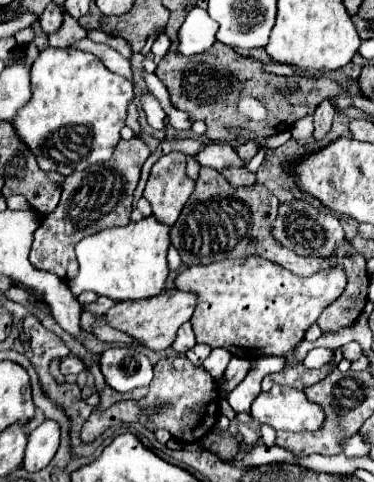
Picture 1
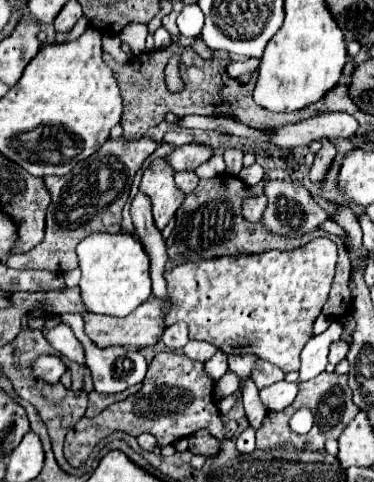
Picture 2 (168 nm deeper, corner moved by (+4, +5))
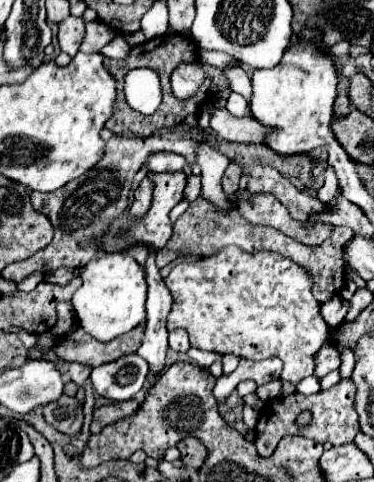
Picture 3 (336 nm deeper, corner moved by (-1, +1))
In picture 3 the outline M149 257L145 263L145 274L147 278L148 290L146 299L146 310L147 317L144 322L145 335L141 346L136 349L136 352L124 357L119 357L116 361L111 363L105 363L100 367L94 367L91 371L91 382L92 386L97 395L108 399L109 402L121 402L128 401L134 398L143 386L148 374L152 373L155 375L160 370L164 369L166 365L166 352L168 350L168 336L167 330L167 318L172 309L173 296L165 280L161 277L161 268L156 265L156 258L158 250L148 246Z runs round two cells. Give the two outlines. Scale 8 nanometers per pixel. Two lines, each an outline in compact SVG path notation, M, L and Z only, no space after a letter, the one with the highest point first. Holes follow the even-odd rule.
M148 246L149 257L145 263L145 274L148 290L146 299L147 317L144 322L145 335L141 346L136 349L137 355L143 357L155 375L166 365L168 350L167 318L172 309L173 296L165 280L161 277L161 268L156 265L158 250Z
M134 352L94 367L90 378L97 395L109 402L121 402L134 398L150 373L147 361Z

